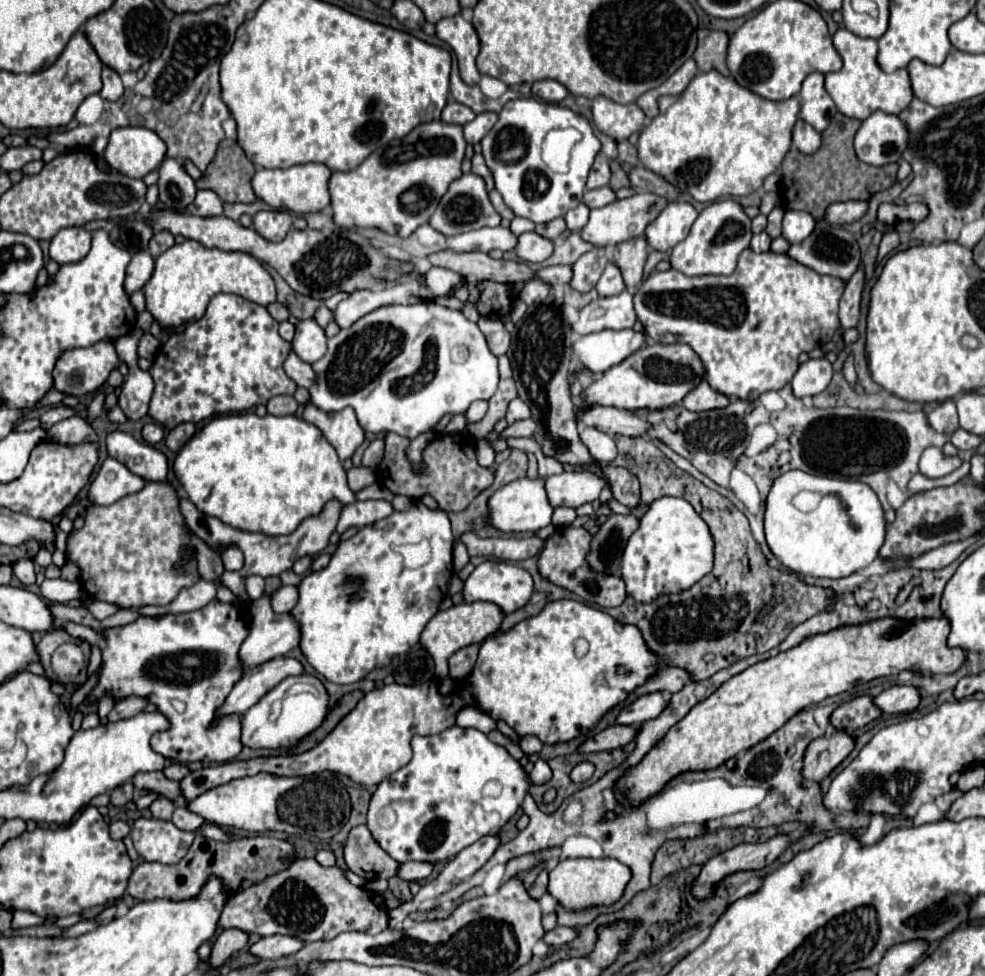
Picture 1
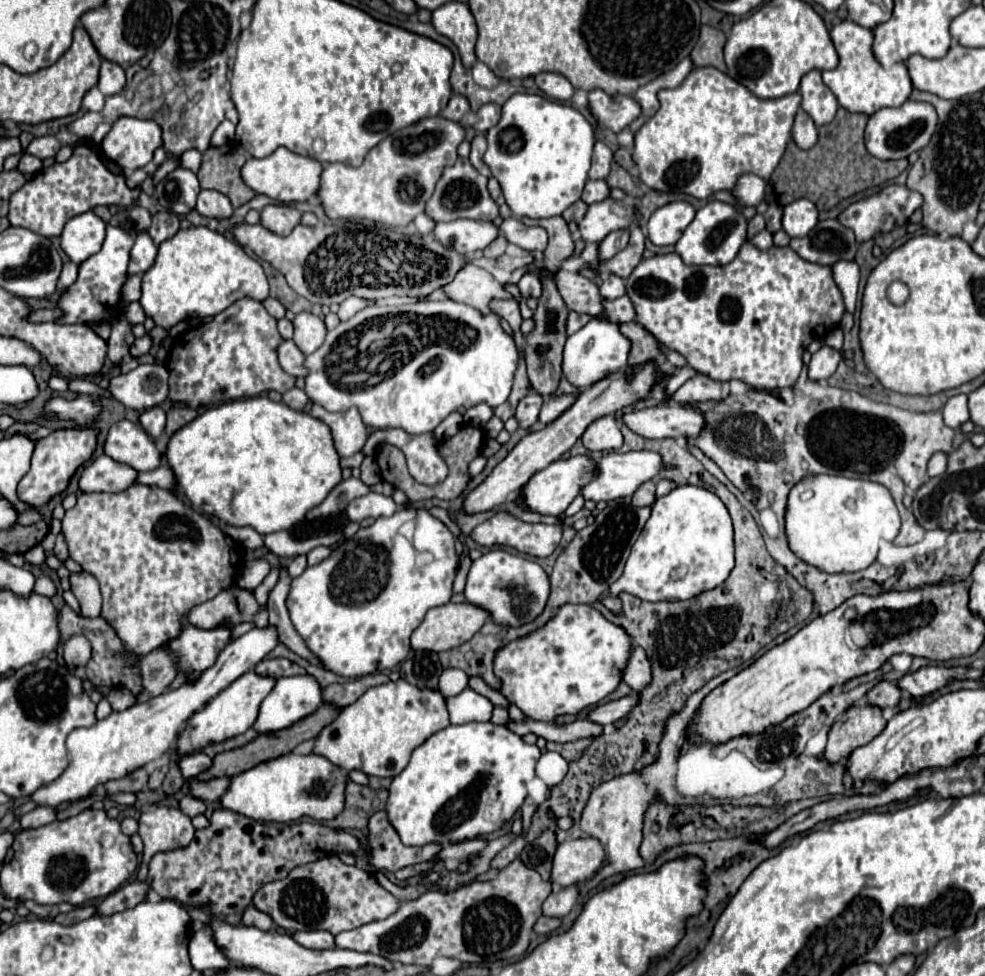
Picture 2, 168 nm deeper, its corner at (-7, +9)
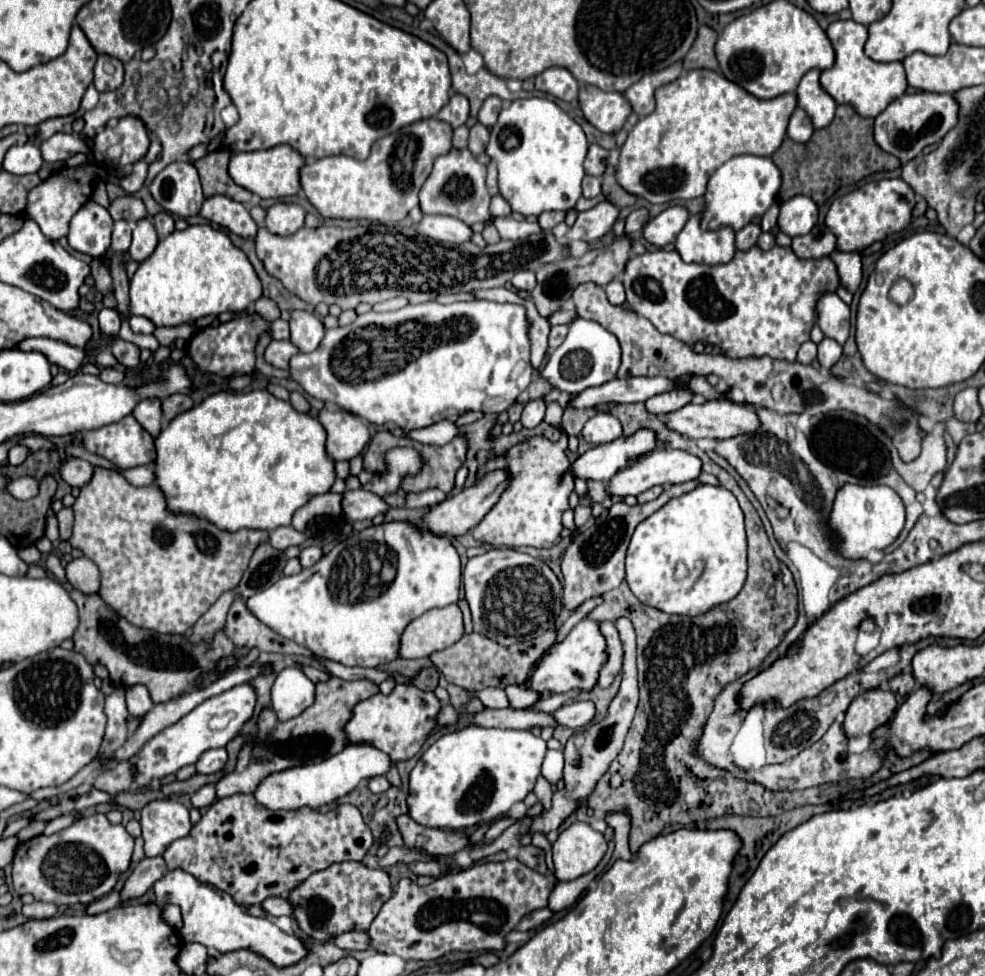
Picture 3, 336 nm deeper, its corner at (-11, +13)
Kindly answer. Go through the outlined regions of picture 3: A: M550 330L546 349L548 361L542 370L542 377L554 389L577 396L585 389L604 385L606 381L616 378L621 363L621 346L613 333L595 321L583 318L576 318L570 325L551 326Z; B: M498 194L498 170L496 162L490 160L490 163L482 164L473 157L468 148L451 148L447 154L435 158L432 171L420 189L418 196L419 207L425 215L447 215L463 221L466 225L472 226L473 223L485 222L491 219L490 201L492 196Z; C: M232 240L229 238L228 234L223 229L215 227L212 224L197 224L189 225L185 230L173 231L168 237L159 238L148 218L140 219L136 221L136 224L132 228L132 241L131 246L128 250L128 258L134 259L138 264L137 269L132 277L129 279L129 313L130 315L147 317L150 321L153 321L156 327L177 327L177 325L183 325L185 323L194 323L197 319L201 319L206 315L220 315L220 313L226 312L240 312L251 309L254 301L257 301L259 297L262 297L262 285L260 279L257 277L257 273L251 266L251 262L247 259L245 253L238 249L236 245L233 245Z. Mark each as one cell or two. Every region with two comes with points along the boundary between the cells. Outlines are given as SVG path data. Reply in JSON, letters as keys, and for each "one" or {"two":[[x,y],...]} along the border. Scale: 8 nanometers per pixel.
{"A":{"two":[[569,325],[566,335],[550,353],[550,356]]},"B":{"two":[[486,164],[485,185],[492,195]]},"C":{"two":[[159,238],[152,253],[137,263]]}}

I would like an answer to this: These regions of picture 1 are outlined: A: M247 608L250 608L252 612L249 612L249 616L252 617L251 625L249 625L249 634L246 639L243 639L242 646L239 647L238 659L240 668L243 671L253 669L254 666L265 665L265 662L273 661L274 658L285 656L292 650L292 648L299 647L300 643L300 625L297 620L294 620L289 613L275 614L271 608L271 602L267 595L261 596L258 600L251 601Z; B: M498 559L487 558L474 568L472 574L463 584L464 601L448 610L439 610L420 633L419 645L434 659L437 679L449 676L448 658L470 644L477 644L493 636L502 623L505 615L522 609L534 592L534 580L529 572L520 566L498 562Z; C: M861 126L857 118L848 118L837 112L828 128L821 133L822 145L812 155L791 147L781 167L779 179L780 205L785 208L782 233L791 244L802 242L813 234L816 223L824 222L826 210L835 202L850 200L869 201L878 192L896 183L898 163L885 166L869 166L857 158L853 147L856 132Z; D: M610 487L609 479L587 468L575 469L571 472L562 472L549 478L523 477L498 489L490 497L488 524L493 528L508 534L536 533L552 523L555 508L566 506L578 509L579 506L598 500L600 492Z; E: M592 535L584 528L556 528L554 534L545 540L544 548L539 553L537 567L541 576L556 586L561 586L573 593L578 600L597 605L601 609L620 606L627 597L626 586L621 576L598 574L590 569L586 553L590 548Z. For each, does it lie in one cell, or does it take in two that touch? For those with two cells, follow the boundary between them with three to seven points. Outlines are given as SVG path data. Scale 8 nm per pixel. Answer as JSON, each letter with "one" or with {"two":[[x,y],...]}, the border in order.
{"A":"one","B":{"two":[[464,601],[491,601],[504,615]]},"C":{"two":[[785,210],[801,209],[807,211],[816,222]]},"D":{"two":[[545,479],[544,487],[547,498],[555,507]]},"E":"one"}

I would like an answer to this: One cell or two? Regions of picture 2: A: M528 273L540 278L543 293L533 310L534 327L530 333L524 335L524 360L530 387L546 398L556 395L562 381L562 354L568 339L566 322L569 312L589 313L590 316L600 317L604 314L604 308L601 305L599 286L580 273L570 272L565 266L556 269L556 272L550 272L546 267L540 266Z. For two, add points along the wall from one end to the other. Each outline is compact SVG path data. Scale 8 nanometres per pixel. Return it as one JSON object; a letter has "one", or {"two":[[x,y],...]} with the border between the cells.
{"A":{"two":[[540,278],[547,278],[551,281],[570,310]]}}

